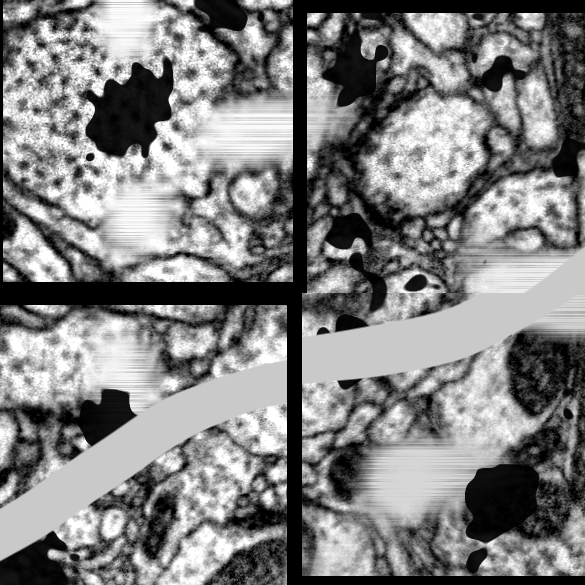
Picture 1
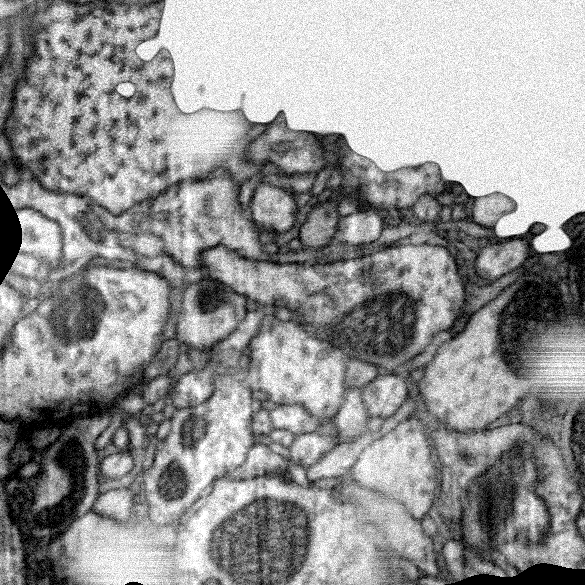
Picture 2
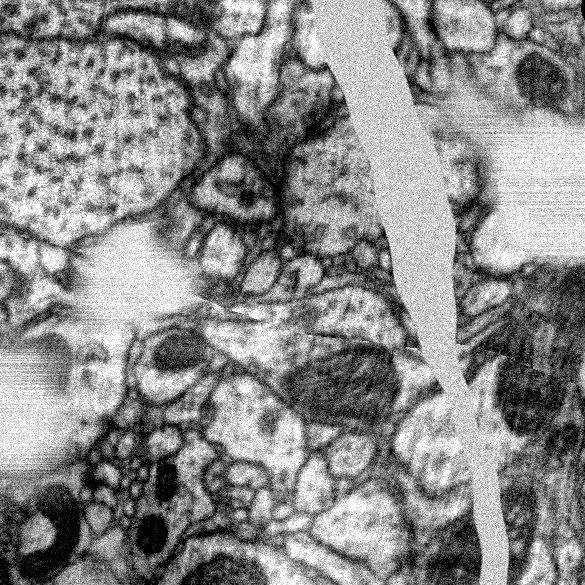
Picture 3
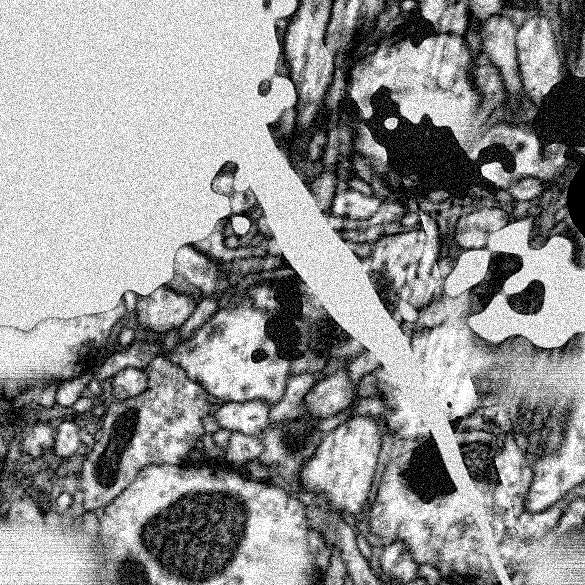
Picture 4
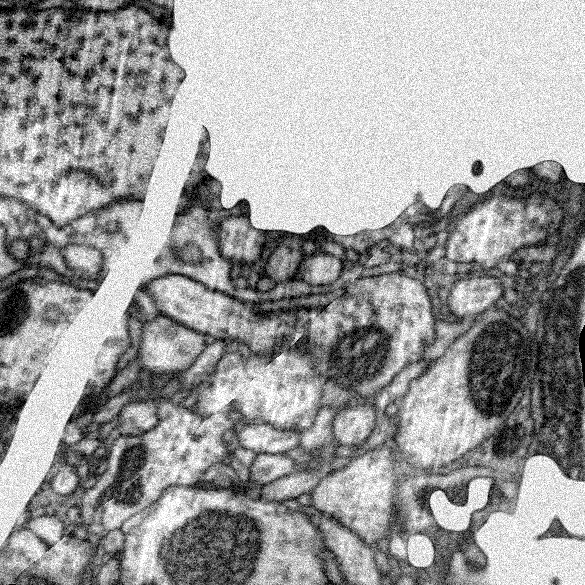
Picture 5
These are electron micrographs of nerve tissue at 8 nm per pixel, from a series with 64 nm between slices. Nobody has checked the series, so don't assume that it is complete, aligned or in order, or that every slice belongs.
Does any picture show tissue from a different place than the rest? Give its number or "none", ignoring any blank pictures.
none

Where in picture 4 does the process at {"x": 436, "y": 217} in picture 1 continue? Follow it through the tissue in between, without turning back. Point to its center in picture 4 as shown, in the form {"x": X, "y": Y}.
{"x": 487, "y": 78}

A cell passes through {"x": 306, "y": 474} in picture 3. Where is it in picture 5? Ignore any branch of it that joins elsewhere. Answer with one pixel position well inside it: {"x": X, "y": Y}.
{"x": 320, "y": 435}

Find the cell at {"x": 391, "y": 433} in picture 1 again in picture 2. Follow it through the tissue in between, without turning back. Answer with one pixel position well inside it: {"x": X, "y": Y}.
{"x": 383, "y": 396}

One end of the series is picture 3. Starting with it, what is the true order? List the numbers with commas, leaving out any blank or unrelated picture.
3, 2, 5, 4, 1

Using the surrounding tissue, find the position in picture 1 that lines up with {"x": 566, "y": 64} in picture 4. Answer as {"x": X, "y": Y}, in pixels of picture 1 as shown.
{"x": 567, "y": 123}

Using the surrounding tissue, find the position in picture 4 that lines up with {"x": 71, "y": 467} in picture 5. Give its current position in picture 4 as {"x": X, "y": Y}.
{"x": 69, "y": 429}

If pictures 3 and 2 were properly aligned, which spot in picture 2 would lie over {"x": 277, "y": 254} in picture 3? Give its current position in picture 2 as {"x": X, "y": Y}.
{"x": 330, "y": 215}

